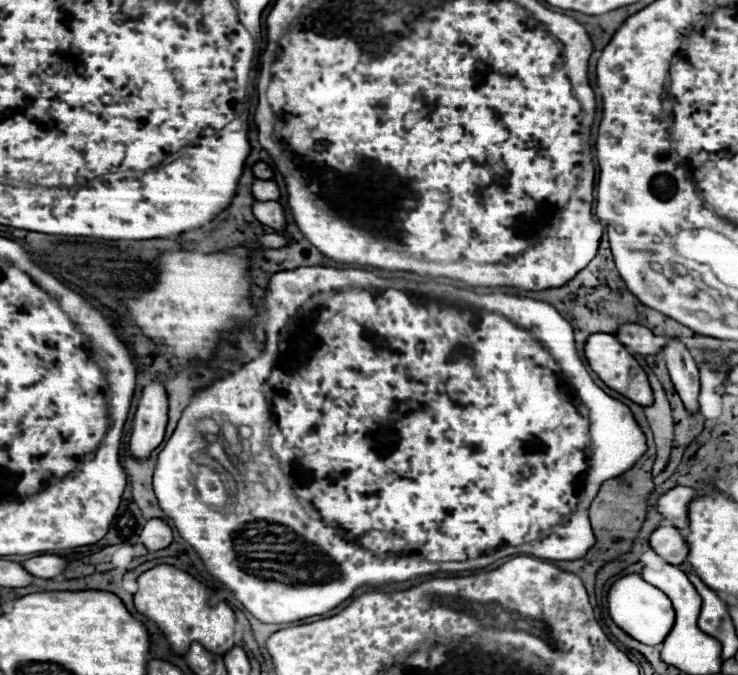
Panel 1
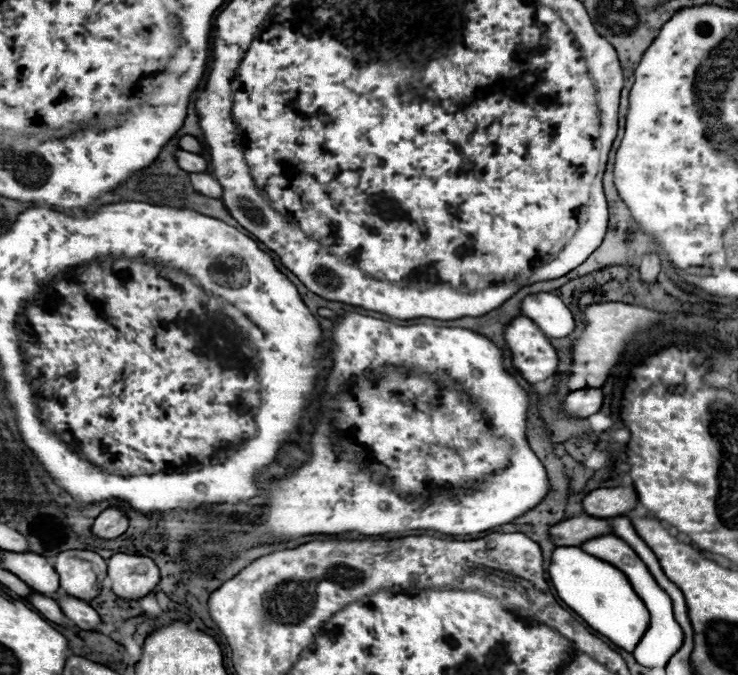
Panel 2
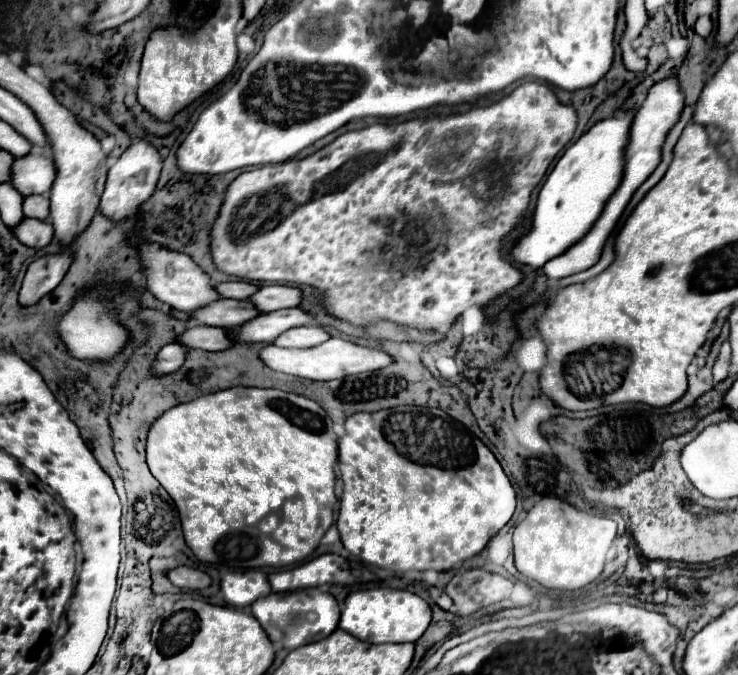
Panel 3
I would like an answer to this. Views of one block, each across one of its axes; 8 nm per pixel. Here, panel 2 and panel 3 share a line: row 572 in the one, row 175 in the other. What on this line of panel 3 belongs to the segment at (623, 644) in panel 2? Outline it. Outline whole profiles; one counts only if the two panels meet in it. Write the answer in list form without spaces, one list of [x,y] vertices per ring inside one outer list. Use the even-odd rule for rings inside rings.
[[[626,110],[624,116],[600,120],[566,148],[538,194],[532,230],[522,236],[512,250],[514,260],[540,268],[548,260],[564,254],[592,230],[594,222],[604,210],[604,204],[622,182],[626,146],[630,144],[630,126],[634,114],[636,110]]]

